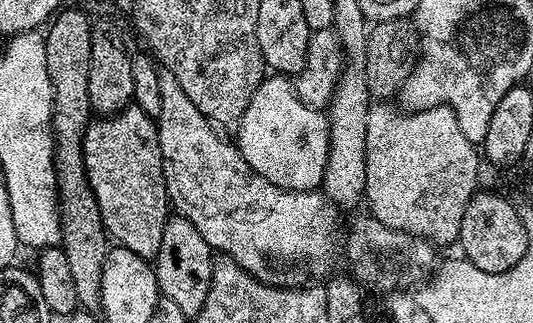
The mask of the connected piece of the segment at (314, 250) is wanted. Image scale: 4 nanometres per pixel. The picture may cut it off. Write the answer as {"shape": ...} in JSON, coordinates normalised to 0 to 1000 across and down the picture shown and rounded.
{"shape":[[[296,204],[295,257],[302,266],[302,344],[295,384],[319,644],[334,669],[355,678],[355,690],[377,715],[377,740],[392,752],[398,777],[435,796],[462,845],[490,876],[516,882],[523,895],[557,895],[582,885],[598,864],[612,839],[614,805],[629,771],[638,650],[604,594],[557,598],[548,585],[520,579],[505,567],[505,554],[482,542],[482,529],[475,529],[475,517],[467,517],[467,505],[460,505],[448,477],[447,446],[433,440],[432,449],[417,424],[420,415],[385,356],[377,356],[370,331],[362,331],[362,307],[347,294],[340,257],[332,257],[332,232],[325,232],[317,207]]]}

